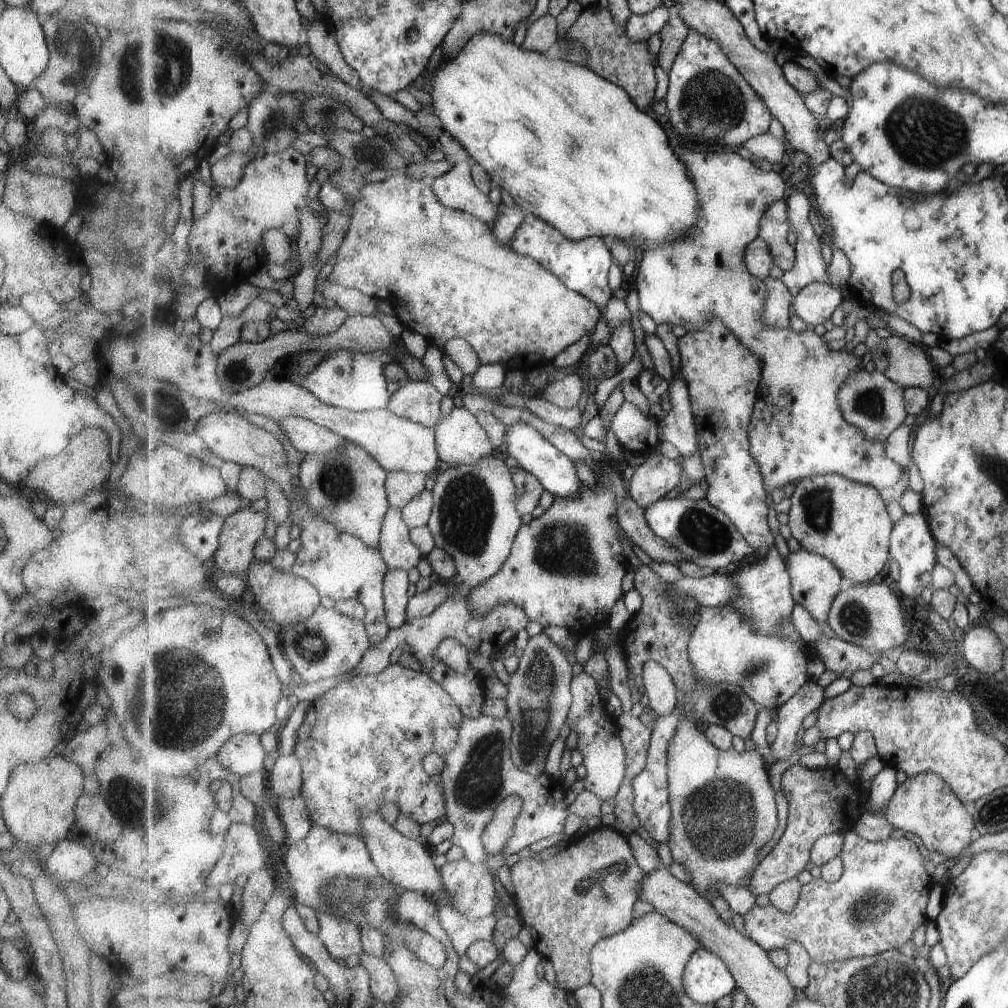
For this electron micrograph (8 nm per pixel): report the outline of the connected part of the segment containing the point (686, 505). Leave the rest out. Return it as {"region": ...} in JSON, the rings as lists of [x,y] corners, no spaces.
{"region":[[[674,497],[662,498],[644,509],[649,526],[663,540],[679,547],[691,560],[700,567],[707,566],[715,572],[728,572],[733,565],[754,554],[753,548],[736,527],[728,514],[714,507],[706,497],[699,500]]]}

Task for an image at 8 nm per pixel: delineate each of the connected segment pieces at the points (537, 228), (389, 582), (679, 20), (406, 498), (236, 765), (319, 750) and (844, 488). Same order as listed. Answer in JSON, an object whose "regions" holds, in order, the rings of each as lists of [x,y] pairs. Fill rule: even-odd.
{"regions":[[[[526,213],[526,219],[515,231],[515,236],[509,244],[520,255],[540,262],[547,270],[556,274],[571,290],[592,299],[600,307],[601,314],[605,316],[607,303],[613,296],[611,286],[609,286],[609,270],[613,263],[616,264],[616,261],[615,258],[611,258],[611,252],[601,237],[572,241],[542,218],[533,213]]],[[[388,568],[383,578],[383,594],[385,594],[385,614],[389,621],[389,628],[399,628],[405,618],[405,604],[410,594],[407,581],[407,571],[402,568]]],[[[674,12],[671,18],[660,30],[662,36],[662,51],[660,52],[660,65],[666,70],[671,70],[675,59],[681,52],[685,39],[690,35],[691,28],[688,22],[678,12]]],[[[389,471],[386,490],[391,505],[401,510],[426,489],[428,475],[407,471]]],[[[239,733],[230,738],[220,749],[217,757],[221,764],[239,776],[263,770],[265,748],[257,733]]],[[[399,663],[386,666],[379,674],[351,677],[339,683],[336,687],[328,690],[319,700],[311,703],[311,707],[305,712],[304,720],[297,730],[295,752],[301,759],[303,769],[303,786],[300,792],[306,800],[313,823],[330,828],[338,833],[349,833],[359,835],[362,838],[364,833],[362,818],[367,813],[380,813],[388,802],[396,802],[400,811],[411,815],[418,823],[425,824],[429,821],[444,820],[448,799],[445,796],[444,778],[441,775],[432,775],[425,770],[424,760],[431,754],[443,754],[447,756],[455,746],[460,737],[460,728],[466,720],[460,706],[435,679],[427,673],[405,668]]],[[[831,473],[799,482],[790,500],[787,525],[801,548],[831,559],[847,584],[875,581],[891,558],[890,542],[896,524],[889,514],[888,503],[874,486]]]]}

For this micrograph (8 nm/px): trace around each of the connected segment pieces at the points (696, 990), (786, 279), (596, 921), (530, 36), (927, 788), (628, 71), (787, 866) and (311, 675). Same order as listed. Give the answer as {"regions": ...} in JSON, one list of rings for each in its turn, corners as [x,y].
{"regions":[[[[707,948],[696,950],[684,972],[687,994],[701,1005],[714,1005],[738,990],[732,970],[720,956]]],[[[793,191],[786,199],[786,203],[788,206],[790,230],[797,234],[797,242],[794,244],[796,248],[796,265],[790,271],[784,273],[781,280],[789,287],[795,298],[797,293],[800,293],[803,288],[811,283],[829,283],[829,270],[827,270],[829,262],[825,262],[825,258],[821,254],[820,225],[809,198],[803,192]]],[[[599,825],[580,839],[571,840],[567,847],[549,859],[523,859],[510,869],[514,891],[511,898],[522,926],[533,936],[535,949],[553,964],[556,982],[570,994],[592,984],[592,948],[602,938],[628,929],[636,918],[633,906],[637,899],[640,900],[641,883],[648,874],[637,864],[627,837],[612,826]]],[[[548,12],[537,19],[526,31],[523,48],[526,51],[539,51],[547,54],[551,46],[558,42],[557,20]]],[[[933,771],[914,777],[907,776],[905,782],[895,791],[884,817],[895,828],[916,834],[930,852],[943,853],[948,864],[961,857],[976,837],[976,823],[970,807],[940,774]]],[[[599,6],[584,8],[578,19],[568,28],[567,37],[584,46],[591,68],[603,78],[617,83],[624,88],[636,105],[645,110],[654,103],[657,78],[656,66],[648,49],[648,42],[635,43],[626,35],[626,28],[621,27],[607,8]]],[[[796,763],[784,771],[781,790],[788,802],[786,829],[770,853],[762,858],[747,885],[755,896],[770,895],[782,882],[800,875],[807,862],[812,862],[813,847],[821,837],[853,831],[856,822],[870,810],[869,792],[866,794],[859,781],[851,782],[833,766],[812,769]]],[[[321,605],[308,619],[290,626],[287,630],[283,629],[280,634],[286,657],[307,683],[339,677],[353,670],[373,646],[364,621],[341,614],[335,608],[325,608]]]]}

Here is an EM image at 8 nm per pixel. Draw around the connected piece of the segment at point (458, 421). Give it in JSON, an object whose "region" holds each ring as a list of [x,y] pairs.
{"region":[[[465,406],[453,408],[435,430],[440,460],[451,466],[476,465],[495,452],[488,431]]]}

